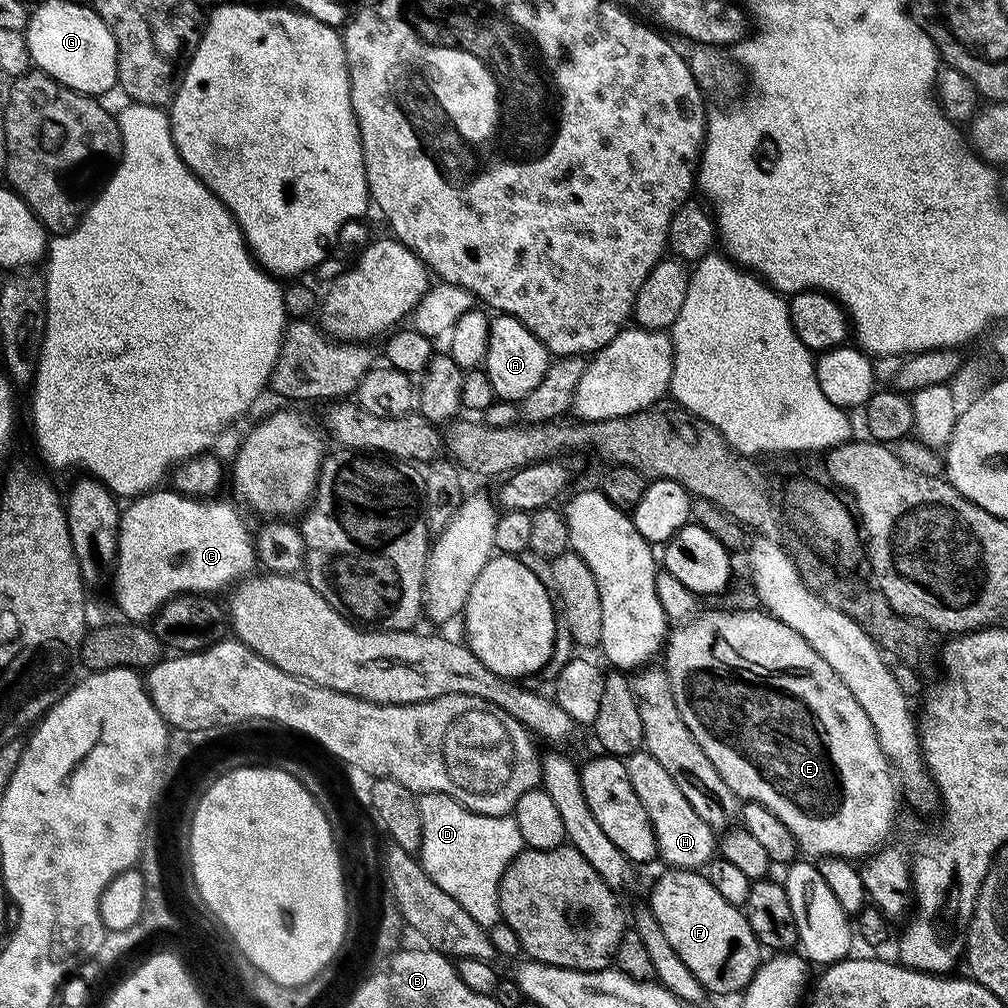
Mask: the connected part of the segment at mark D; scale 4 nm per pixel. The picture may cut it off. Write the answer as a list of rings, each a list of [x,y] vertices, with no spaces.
[[[426,792],[419,797],[422,814],[422,846],[418,863],[450,898],[454,898],[482,927],[491,929],[501,919],[498,897],[500,879],[512,859],[525,847],[511,815],[483,816],[465,808],[455,796]]]

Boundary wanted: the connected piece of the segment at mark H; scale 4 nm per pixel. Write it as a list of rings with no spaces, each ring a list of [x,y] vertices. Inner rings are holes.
[[[647,750],[627,757],[624,765],[630,786],[634,786],[634,794],[638,794],[642,806],[646,806],[646,814],[656,835],[659,859],[664,859],[668,868],[703,869],[713,859],[718,848],[718,836],[714,829],[702,822],[702,818],[698,818],[698,813],[690,807],[690,802],[686,802],[682,790],[678,790],[674,778],[670,778],[670,774],[658,763],[658,758],[651,756]]]

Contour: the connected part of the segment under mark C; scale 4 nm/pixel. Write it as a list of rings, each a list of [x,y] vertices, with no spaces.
[[[153,490],[137,496],[120,514],[116,566],[110,577],[112,596],[128,620],[151,621],[168,600],[185,594],[216,594],[231,589],[257,567],[258,553],[253,533],[248,533],[240,512],[228,500],[197,498],[183,492]]]

